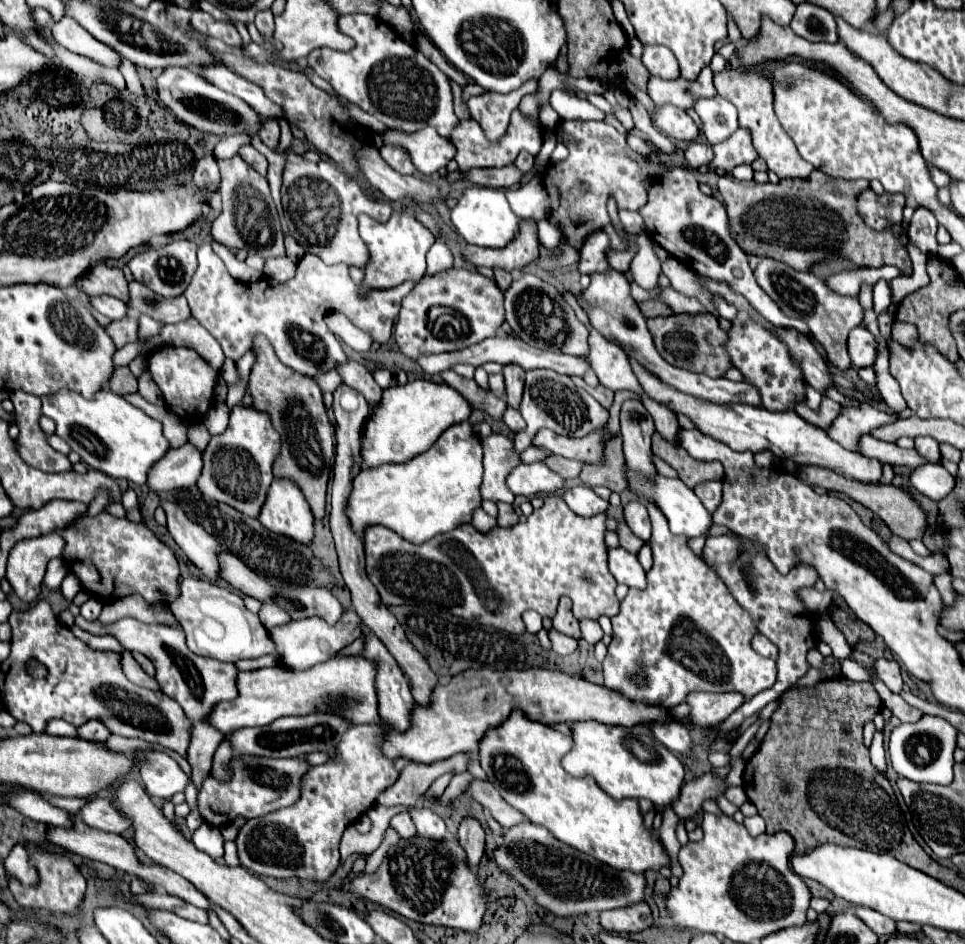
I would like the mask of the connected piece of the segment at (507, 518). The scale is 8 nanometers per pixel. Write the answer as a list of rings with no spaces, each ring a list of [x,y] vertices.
[[[498,503],[498,527],[514,527],[518,523],[518,515],[512,505]]]

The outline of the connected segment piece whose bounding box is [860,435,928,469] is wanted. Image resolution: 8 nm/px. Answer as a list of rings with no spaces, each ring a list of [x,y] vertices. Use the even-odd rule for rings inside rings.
[[[864,435],[862,441],[862,453],[870,459],[878,459],[882,463],[890,463],[890,465],[908,465],[912,469],[926,465],[928,461],[924,457],[920,457],[914,449],[900,449],[894,443],[886,443],[886,441],[878,441],[870,435]]]

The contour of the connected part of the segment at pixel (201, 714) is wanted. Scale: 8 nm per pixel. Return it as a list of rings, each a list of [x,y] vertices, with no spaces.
[[[82,615],[76,617],[76,625],[80,629],[92,633],[92,635],[112,635],[120,641],[120,645],[124,649],[140,651],[148,659],[152,659],[152,663],[156,667],[156,681],[160,685],[160,691],[166,693],[168,697],[172,697],[174,701],[178,701],[178,705],[184,709],[186,717],[194,725],[192,741],[190,741],[190,747],[188,747],[188,763],[192,765],[194,783],[200,789],[202,777],[212,767],[214,751],[220,745],[220,741],[224,739],[224,733],[208,723],[208,717],[218,703],[232,701],[238,695],[238,689],[236,689],[238,669],[236,669],[236,665],[234,663],[222,663],[222,661],[216,661],[216,659],[210,659],[210,657],[194,655],[186,647],[184,631],[178,629],[178,627],[172,627],[172,625],[152,625],[152,623],[142,623],[142,621],[130,619],[130,617],[118,619],[112,625],[104,625],[98,619],[86,621]]]

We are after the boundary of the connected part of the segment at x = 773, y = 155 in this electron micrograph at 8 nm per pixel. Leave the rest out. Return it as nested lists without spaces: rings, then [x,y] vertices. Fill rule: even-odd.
[[[724,69],[720,73],[714,73],[714,87],[720,97],[726,97],[730,103],[738,109],[738,123],[742,129],[748,129],[752,135],[752,143],[756,153],[768,163],[768,169],[774,171],[780,179],[786,177],[798,177],[806,179],[814,167],[806,161],[802,161],[800,153],[796,151],[796,145],[788,137],[788,133],[778,125],[778,119],[774,117],[774,97],[772,97],[772,85],[766,77],[754,73],[754,71],[742,71],[742,69]]]

